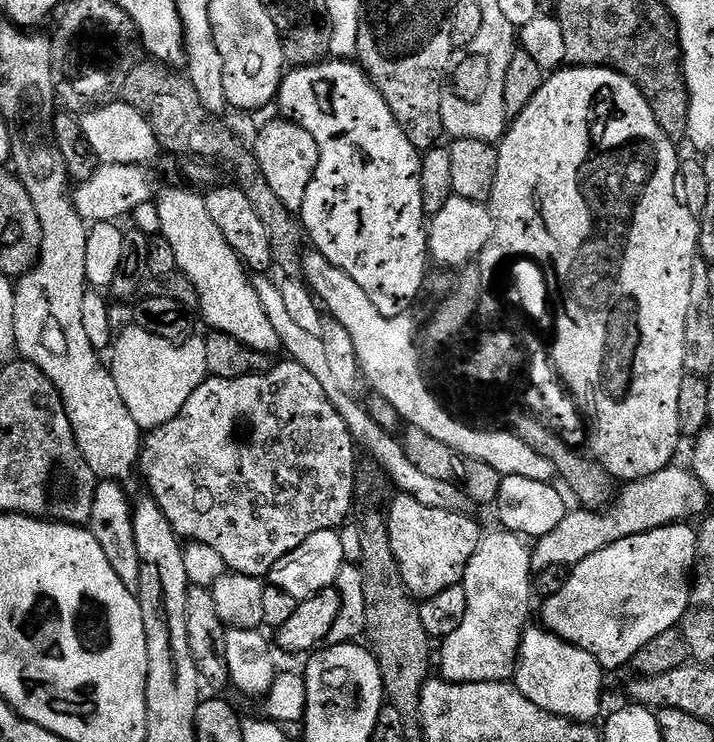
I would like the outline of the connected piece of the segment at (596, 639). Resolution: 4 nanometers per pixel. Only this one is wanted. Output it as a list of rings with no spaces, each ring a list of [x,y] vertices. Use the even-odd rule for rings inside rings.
[[[688,522],[667,524],[590,554],[569,571],[566,586],[543,601],[543,627],[586,650],[605,670],[625,667],[650,638],[677,627],[688,613],[698,535],[692,526]]]

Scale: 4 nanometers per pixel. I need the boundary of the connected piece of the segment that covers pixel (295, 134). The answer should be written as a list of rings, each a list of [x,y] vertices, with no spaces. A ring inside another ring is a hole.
[[[277,118],[261,123],[260,133],[256,136],[254,151],[256,161],[270,186],[274,190],[274,198],[282,202],[289,212],[299,213],[302,202],[306,198],[306,186],[316,173],[316,167],[320,161],[318,154],[318,142],[302,126],[298,126],[293,120]]]

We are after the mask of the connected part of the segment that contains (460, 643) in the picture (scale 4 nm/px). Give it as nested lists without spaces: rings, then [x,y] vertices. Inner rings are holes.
[[[499,530],[481,535],[478,550],[474,550],[474,558],[466,566],[466,574],[462,586],[466,590],[466,618],[462,618],[462,626],[454,630],[454,634],[443,637],[438,648],[439,675],[452,684],[469,684],[470,682],[511,681],[516,674],[516,665],[520,659],[520,639],[524,629],[529,627],[528,611],[534,601],[534,573],[532,571],[532,548],[515,532]]]

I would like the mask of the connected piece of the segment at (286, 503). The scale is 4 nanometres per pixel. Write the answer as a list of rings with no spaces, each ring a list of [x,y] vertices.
[[[283,362],[277,366],[269,367],[268,371],[260,373],[259,376],[247,376],[246,378],[234,378],[227,380],[226,378],[218,378],[217,376],[211,377],[198,386],[198,390],[194,390],[194,394],[190,394],[190,398],[186,402],[186,406],[182,406],[182,410],[170,422],[166,422],[162,426],[151,429],[143,437],[142,447],[140,449],[140,462],[138,465],[139,475],[144,475],[144,480],[148,483],[147,495],[156,501],[156,505],[162,510],[162,514],[166,514],[166,518],[170,522],[170,526],[180,537],[181,541],[191,543],[202,543],[210,546],[222,558],[222,562],[228,570],[231,570],[238,576],[255,576],[257,578],[264,578],[271,573],[275,564],[282,562],[282,558],[286,558],[286,554],[290,554],[294,550],[298,550],[298,546],[302,546],[302,542],[306,542],[306,538],[310,538],[319,532],[331,532],[339,529],[341,525],[349,519],[347,517],[354,512],[354,501],[356,498],[356,473],[358,471],[358,445],[356,441],[352,440],[350,430],[347,429],[346,422],[343,421],[342,415],[338,414],[338,410],[334,408],[330,401],[327,400],[326,391],[322,390],[322,385],[306,370],[305,366],[298,366],[291,362]]]

